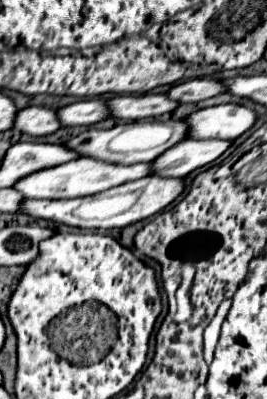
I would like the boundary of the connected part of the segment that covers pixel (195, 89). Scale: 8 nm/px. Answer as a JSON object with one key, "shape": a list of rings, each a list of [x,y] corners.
{"shape":[[[195,78],[195,80],[185,80],[185,82],[171,86],[165,92],[165,96],[183,104],[183,102],[207,100],[207,98],[221,94],[221,92],[223,92],[223,86],[215,78],[211,78],[211,80],[209,78]]]}

